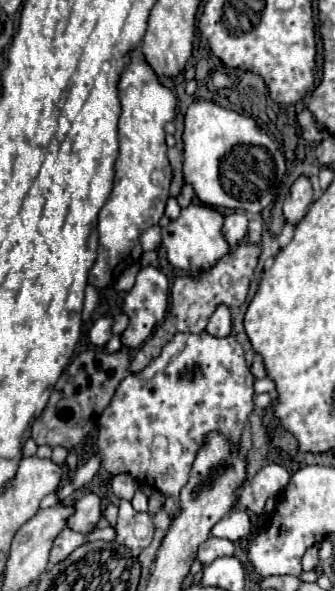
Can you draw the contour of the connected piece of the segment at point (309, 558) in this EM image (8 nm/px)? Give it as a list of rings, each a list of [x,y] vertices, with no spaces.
[[[310,547],[302,557],[302,567],[304,571],[312,571],[316,565],[318,565],[318,547]]]

